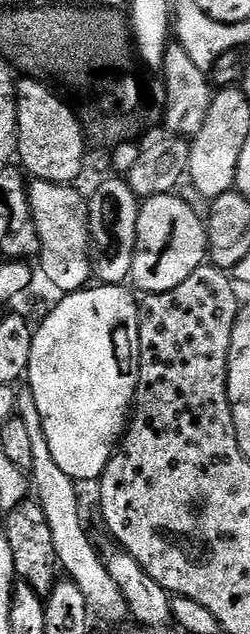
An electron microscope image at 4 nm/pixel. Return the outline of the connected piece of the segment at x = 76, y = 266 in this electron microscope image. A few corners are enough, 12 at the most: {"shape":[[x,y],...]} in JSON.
{"shape":[[32,179],[38,263],[65,293],[93,280],[88,197]]}

